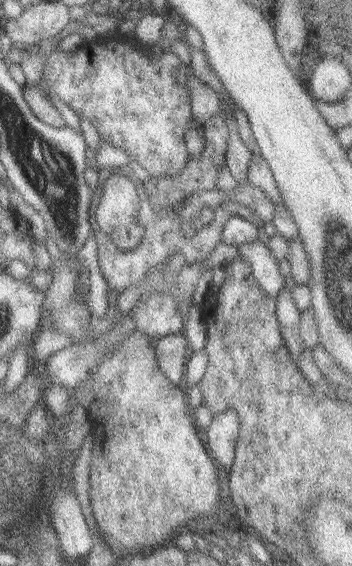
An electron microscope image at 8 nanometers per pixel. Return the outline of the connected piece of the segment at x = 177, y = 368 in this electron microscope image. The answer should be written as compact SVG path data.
M181 332L158 339L154 347L154 355L158 369L172 384L181 387L184 382L186 340Z

